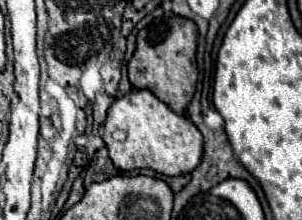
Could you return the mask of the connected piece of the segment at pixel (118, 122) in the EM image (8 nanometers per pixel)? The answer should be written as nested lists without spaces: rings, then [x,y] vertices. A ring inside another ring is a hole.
[[[132,90],[118,98],[108,110],[108,118],[102,126],[102,138],[108,146],[110,160],[122,172],[150,168],[164,176],[180,176],[192,172],[204,154],[204,138],[200,130],[184,114],[172,112],[150,90]],[[116,128],[124,128],[128,132],[124,142],[116,142],[112,138]]]

